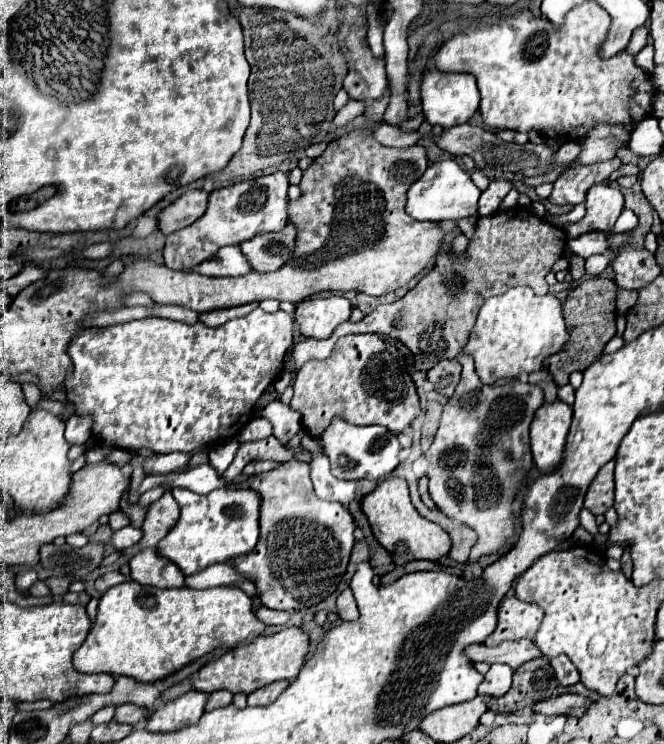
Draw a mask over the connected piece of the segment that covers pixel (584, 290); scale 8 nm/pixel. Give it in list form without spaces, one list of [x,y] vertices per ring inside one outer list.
[[[591,278],[583,282],[579,288],[571,290],[565,304],[563,304],[563,316],[569,324],[569,340],[543,366],[553,374],[553,380],[557,386],[565,386],[569,382],[569,374],[575,370],[587,370],[601,354],[605,344],[615,336],[615,298],[617,298],[617,284],[613,280],[603,278]]]

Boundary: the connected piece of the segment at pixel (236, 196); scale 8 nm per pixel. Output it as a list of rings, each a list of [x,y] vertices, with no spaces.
[[[275,172],[269,176],[213,190],[209,194],[207,212],[191,226],[167,236],[167,244],[163,250],[165,264],[171,270],[191,270],[191,266],[213,258],[221,246],[241,244],[265,232],[279,232],[287,224],[287,188],[287,174]]]

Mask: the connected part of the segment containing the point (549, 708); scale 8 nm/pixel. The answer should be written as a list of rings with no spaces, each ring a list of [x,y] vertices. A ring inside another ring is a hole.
[[[561,694],[557,698],[547,698],[543,702],[537,702],[533,706],[535,714],[541,716],[555,716],[555,714],[563,714],[563,716],[583,716],[585,710],[589,708],[591,700],[579,694]]]

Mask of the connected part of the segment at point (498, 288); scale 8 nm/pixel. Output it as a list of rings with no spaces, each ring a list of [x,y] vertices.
[[[521,206],[499,210],[491,216],[477,220],[475,234],[463,254],[451,254],[441,250],[435,266],[427,272],[415,288],[393,304],[377,306],[375,312],[367,314],[359,322],[343,322],[325,340],[305,338],[293,346],[295,372],[303,362],[311,358],[327,358],[339,336],[347,334],[379,334],[401,340],[413,354],[417,370],[431,370],[439,360],[455,358],[467,344],[469,332],[473,330],[481,304],[495,294],[505,294],[515,286],[531,286],[535,294],[547,294],[545,282],[551,266],[563,256],[567,234],[563,228],[547,224],[543,218],[531,214]]]

